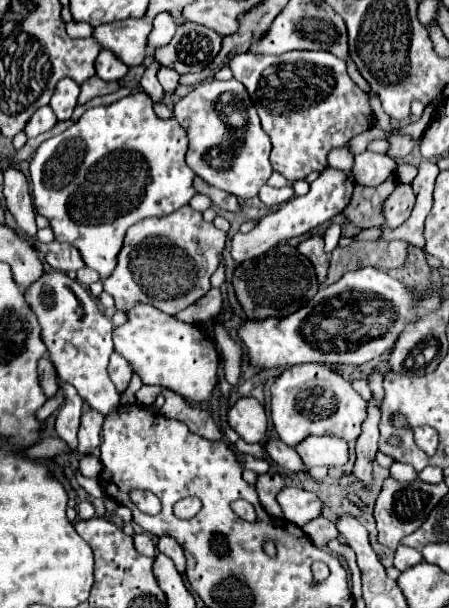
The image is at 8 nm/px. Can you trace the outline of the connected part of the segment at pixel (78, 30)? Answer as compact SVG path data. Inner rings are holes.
M72 20L72 22L66 24L66 32L72 38L90 38L92 32L94 32L94 28L90 24L86 24L86 22L74 22Z

